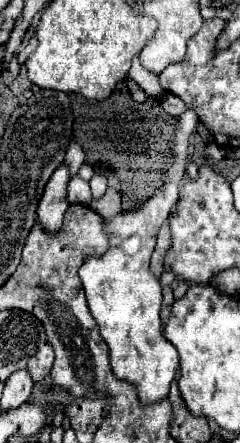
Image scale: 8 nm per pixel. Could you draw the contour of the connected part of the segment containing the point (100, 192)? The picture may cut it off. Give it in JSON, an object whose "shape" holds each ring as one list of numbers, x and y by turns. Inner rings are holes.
{"shape":[[96,174,96,176,90,180,92,196,94,196,94,198,100,198,100,196,104,196,104,192,106,192,106,186,108,186,106,178,104,178,104,176,100,176,100,174]]}

